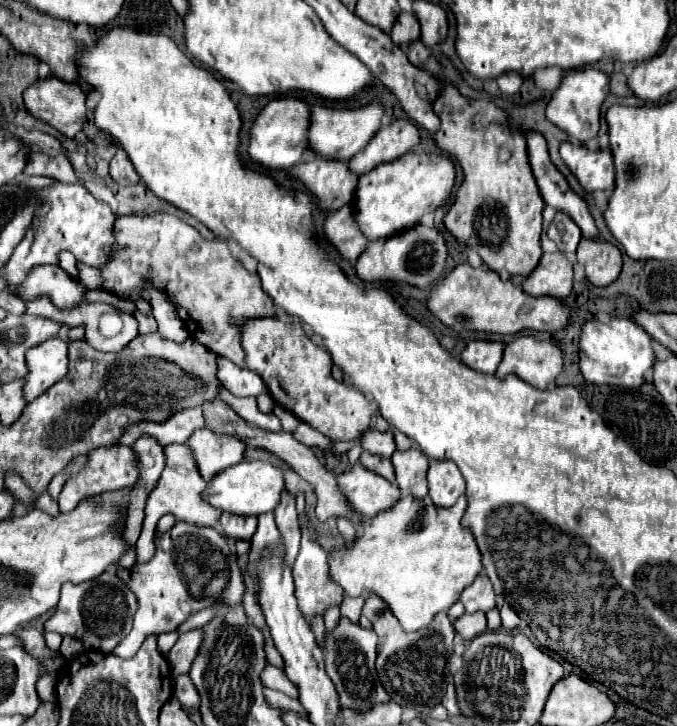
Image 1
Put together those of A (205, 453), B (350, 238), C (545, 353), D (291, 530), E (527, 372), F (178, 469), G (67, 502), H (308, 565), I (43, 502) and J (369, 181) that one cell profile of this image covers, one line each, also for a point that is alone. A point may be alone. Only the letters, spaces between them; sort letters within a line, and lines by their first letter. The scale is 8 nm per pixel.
A
B
C E
D
F
G
H
I
J

